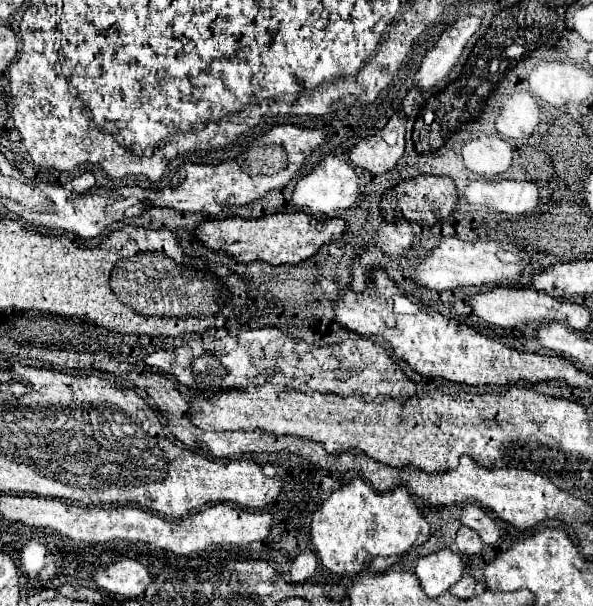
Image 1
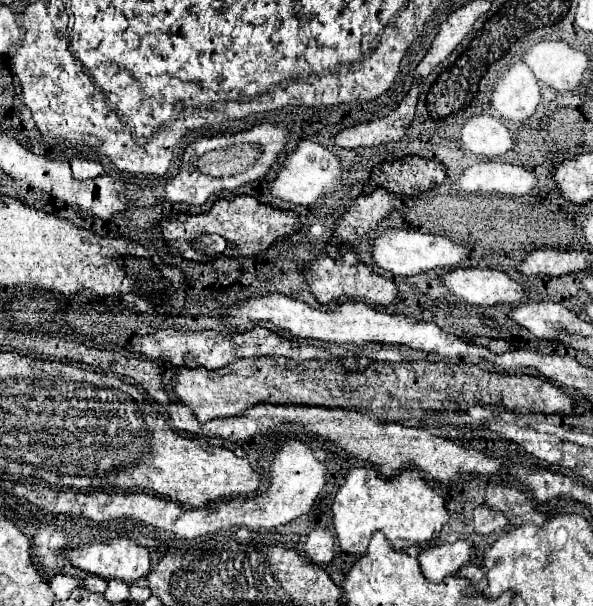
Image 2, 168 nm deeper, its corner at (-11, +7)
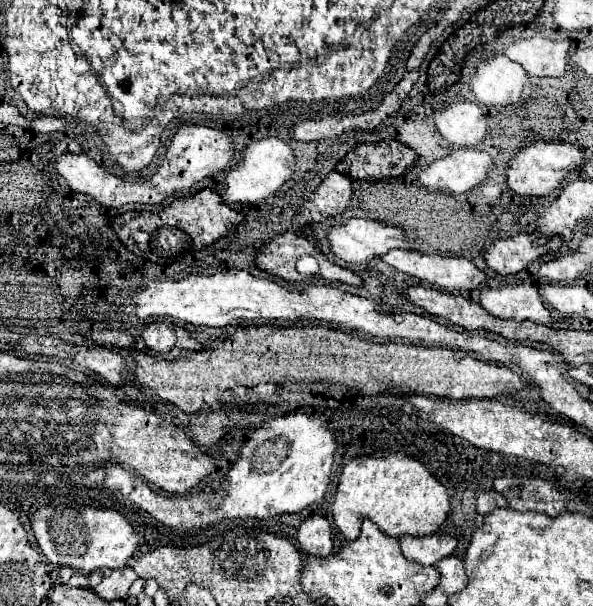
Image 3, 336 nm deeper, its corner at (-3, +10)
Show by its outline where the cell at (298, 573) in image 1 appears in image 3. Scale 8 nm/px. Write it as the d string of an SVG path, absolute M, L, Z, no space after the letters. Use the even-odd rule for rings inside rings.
M314 515L298 527L298 541L306 555L326 557L332 553L332 525L326 517Z

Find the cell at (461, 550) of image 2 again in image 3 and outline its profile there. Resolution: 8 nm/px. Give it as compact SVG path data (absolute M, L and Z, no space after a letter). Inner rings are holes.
M438 533L422 535L422 537L404 535L400 537L400 547L402 547L402 555L408 557L410 561L416 561L420 565L434 565L436 561L452 555L456 547L456 537L438 535Z

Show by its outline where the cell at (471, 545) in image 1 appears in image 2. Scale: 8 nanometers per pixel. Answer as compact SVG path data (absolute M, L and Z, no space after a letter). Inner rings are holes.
M478 506L474 510L474 532L482 536L494 536L506 528L504 516L500 512L492 512L488 506Z

